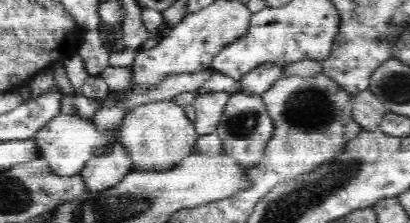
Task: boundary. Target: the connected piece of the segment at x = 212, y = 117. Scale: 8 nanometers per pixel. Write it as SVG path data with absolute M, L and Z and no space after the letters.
M220 91L201 97L195 95L190 111L196 133L200 138L206 134L215 133L216 126L221 120L227 101L231 94Z

